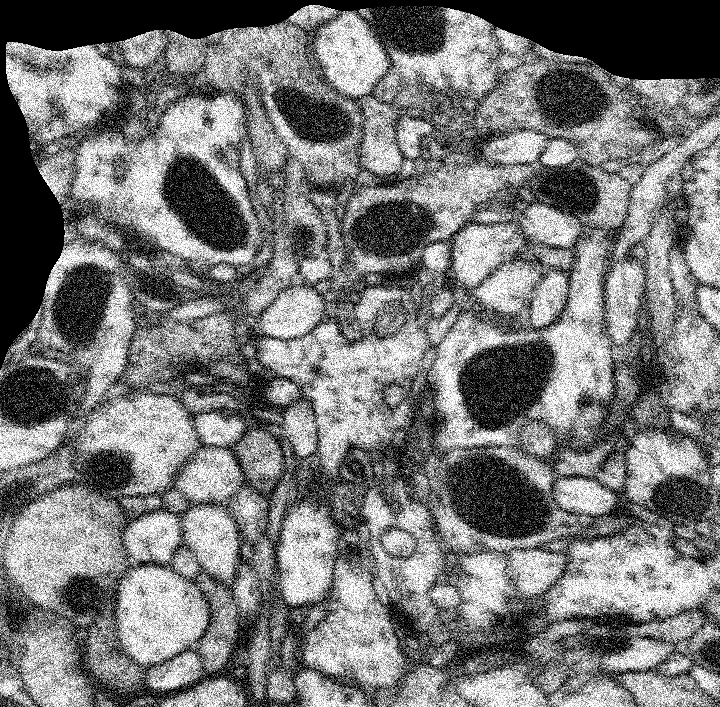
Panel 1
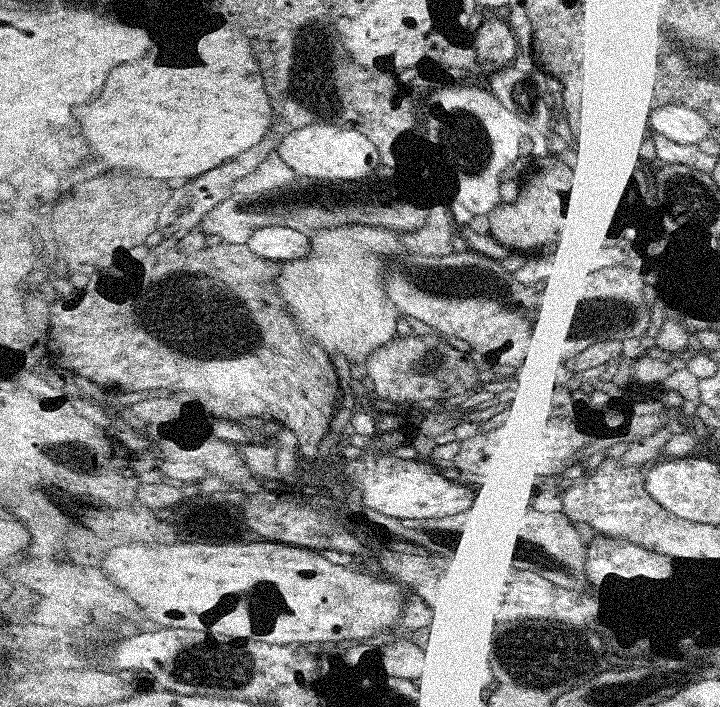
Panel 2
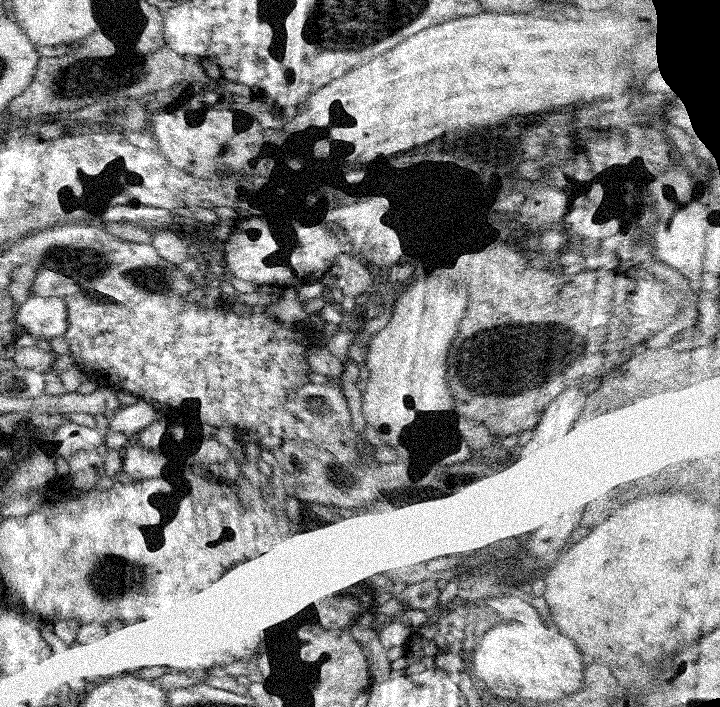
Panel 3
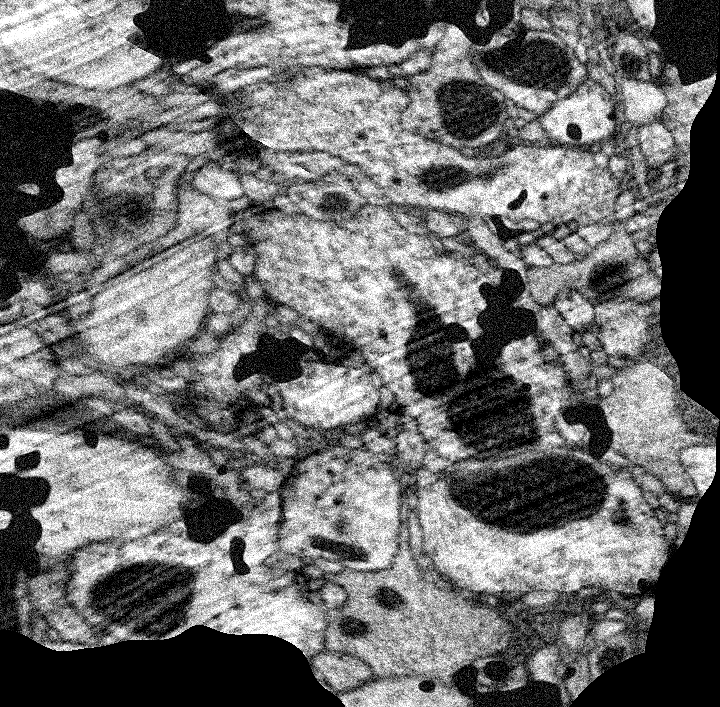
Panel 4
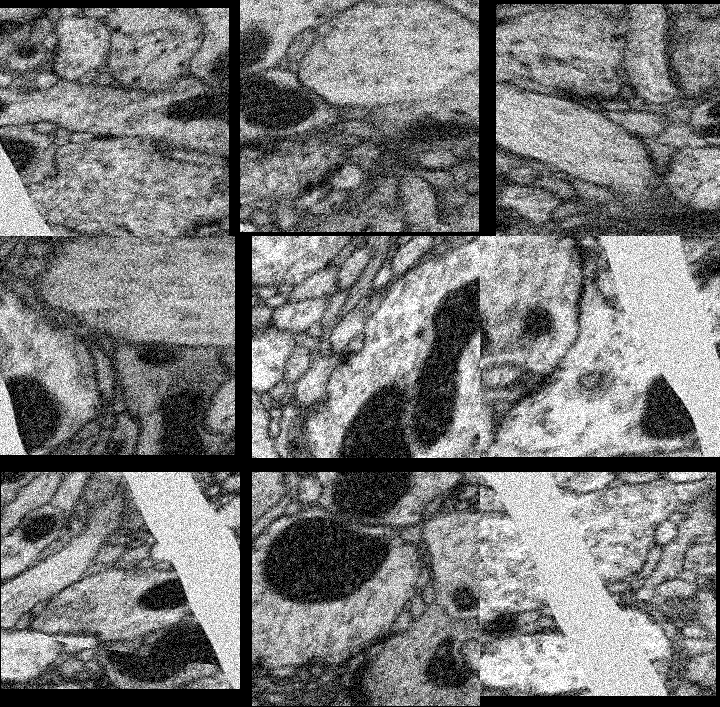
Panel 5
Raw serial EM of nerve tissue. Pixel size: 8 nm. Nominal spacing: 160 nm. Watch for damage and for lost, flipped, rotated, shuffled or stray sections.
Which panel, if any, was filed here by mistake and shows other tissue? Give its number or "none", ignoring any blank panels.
1

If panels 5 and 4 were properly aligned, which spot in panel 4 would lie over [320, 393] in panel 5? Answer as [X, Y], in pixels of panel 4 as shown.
[544, 345]

